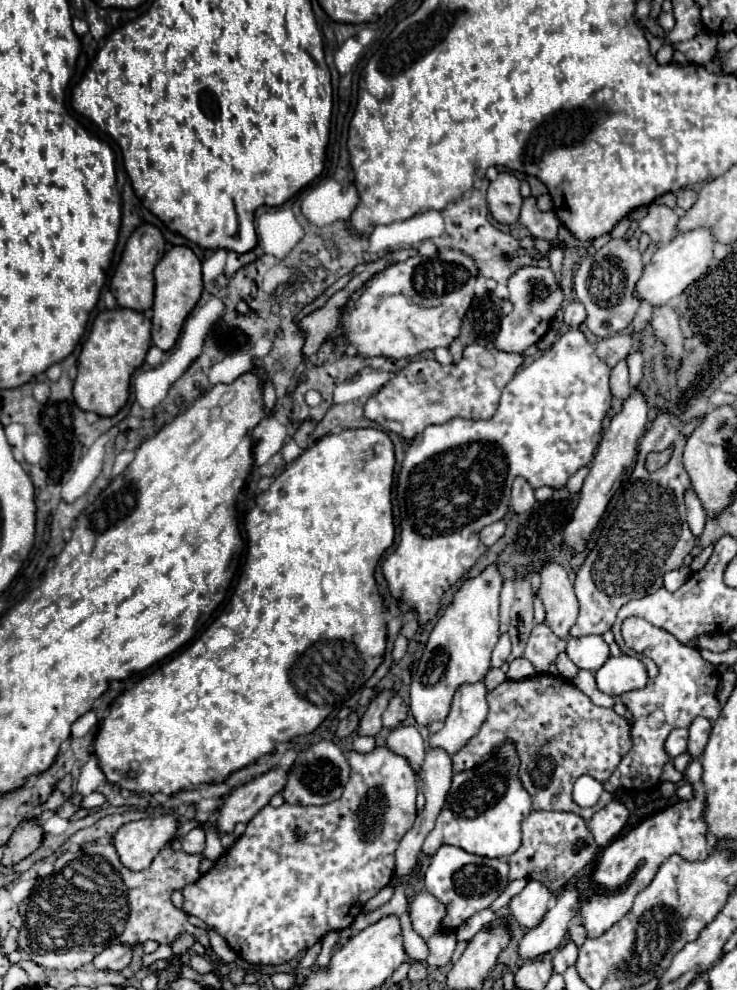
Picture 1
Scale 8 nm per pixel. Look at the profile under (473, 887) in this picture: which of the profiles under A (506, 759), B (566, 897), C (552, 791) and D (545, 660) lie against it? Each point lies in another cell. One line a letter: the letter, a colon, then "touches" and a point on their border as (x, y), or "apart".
A: touches (467, 851)
B: apart
C: apart
D: apart

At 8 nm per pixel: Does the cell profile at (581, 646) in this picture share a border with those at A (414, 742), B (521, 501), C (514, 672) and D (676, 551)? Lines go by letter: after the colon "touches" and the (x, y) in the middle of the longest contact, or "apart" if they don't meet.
A: apart
B: apart
C: apart
D: touches (585, 635)

